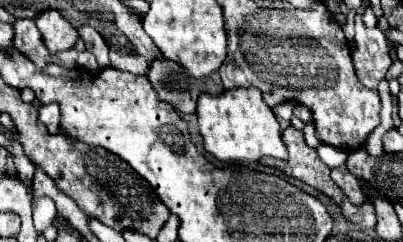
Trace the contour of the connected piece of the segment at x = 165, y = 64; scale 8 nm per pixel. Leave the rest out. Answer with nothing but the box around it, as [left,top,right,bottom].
[148,59,224,113]

